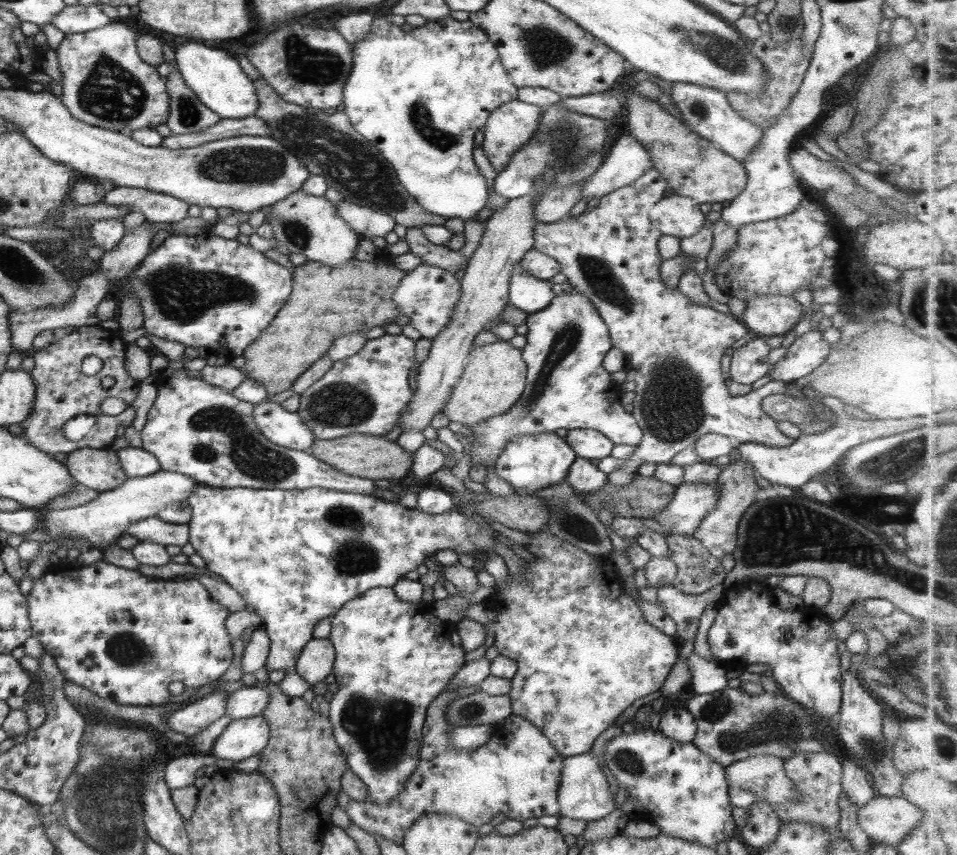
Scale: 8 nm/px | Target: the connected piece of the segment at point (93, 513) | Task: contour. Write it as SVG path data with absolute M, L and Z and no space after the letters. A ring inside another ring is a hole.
M159 469L149 476L127 477L117 488L97 493L93 500L85 504L61 510L44 509L40 513L40 522L44 524L44 530L48 530L50 534L83 537L89 541L90 548L104 550L132 522L155 517L168 504L186 500L196 484L190 476Z

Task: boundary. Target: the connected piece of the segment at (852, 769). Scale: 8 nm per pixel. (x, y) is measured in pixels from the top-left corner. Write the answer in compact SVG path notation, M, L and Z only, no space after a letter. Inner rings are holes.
M855 760L842 762L842 778L840 781L842 792L849 798L853 806L863 807L871 798L875 797L874 791L868 782L867 774L859 768Z

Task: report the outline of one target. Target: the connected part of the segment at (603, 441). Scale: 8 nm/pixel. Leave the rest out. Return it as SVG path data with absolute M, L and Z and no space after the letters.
M590 428L568 430L564 441L573 449L577 457L585 460L601 459L609 456L612 442L600 432Z

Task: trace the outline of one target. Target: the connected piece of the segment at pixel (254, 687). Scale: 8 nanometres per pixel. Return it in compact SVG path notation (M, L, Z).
M249 682L227 695L224 715L231 721L251 718L262 713L267 701L268 694L263 685Z

